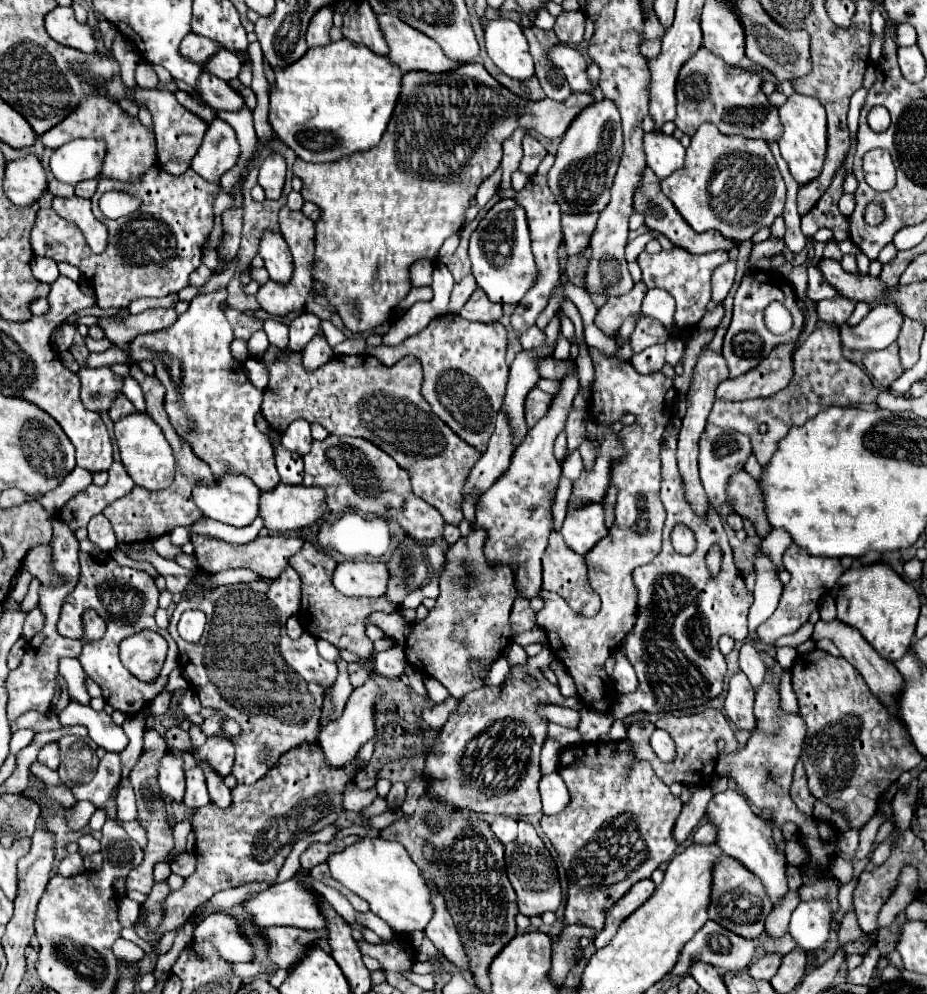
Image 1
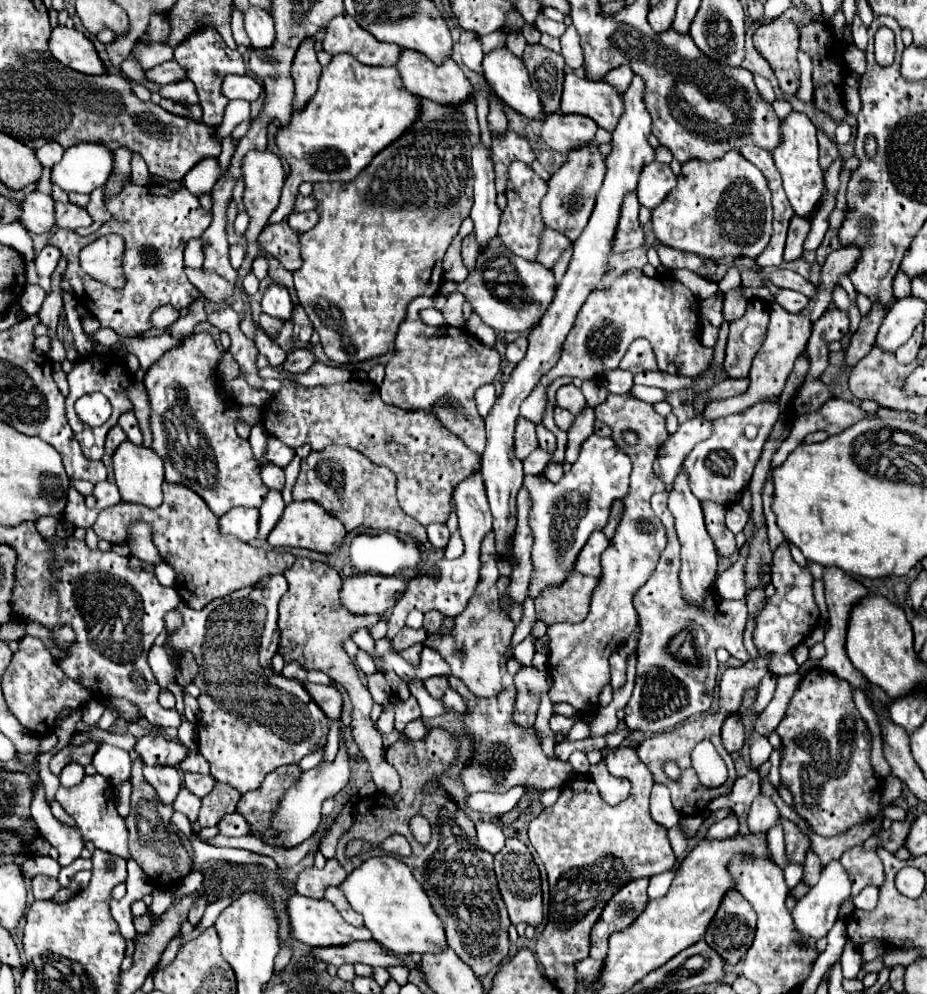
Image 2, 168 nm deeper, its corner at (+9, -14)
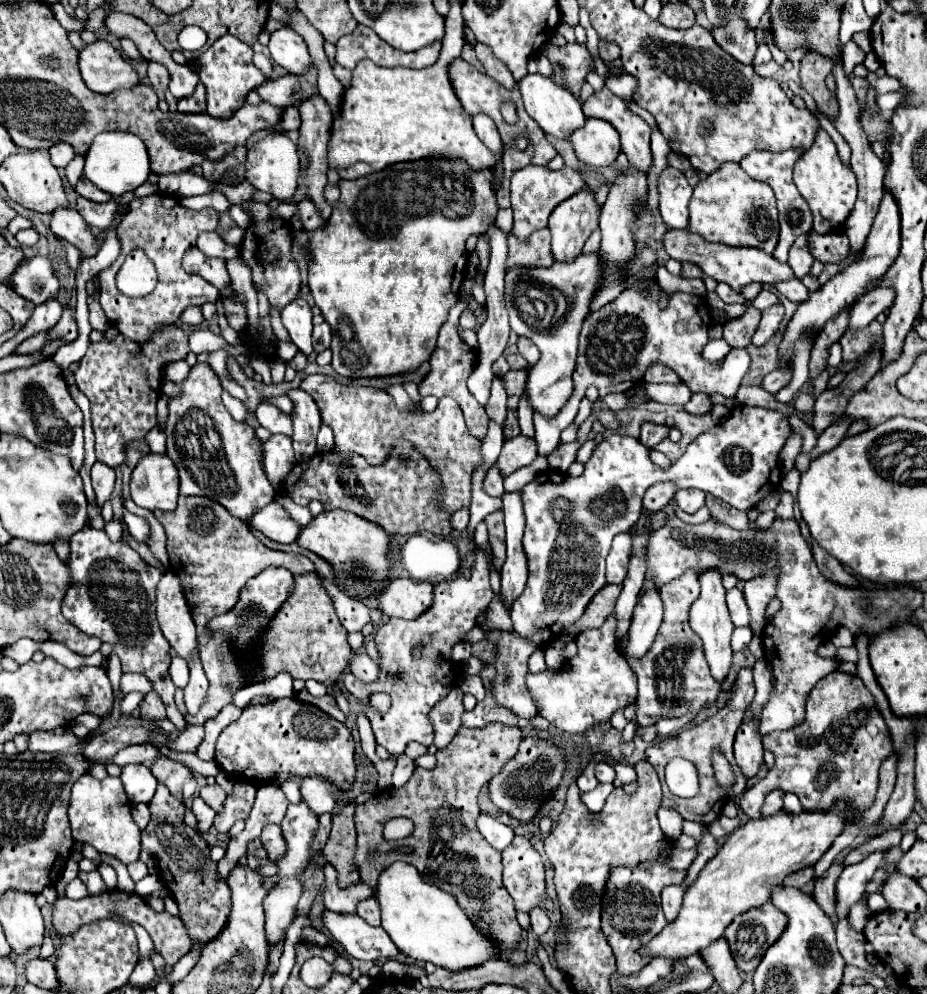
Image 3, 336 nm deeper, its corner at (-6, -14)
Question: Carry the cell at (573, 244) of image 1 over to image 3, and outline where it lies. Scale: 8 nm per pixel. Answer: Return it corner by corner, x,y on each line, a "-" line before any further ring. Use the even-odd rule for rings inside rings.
548,228
534,232
530,236
528,244
516,240
512,234
510,234
508,242
510,242
508,268
512,268
512,264
520,264
520,266
552,266
554,264

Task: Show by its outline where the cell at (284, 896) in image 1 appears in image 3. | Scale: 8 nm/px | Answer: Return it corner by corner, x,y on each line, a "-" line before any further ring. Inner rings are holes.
332,910
322,912
322,924
330,932
330,938
342,946
350,958
380,960
394,958
398,948
388,940
382,928
366,924
358,914
338,914

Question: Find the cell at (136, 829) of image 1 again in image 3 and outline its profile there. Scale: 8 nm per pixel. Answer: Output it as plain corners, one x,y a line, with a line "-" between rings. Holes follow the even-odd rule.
80,776
72,786
70,796
70,826
72,836
78,842
92,844
98,852
112,854
120,858
124,864
136,862
140,856
140,828
130,814
132,802
128,800
120,778
106,776
104,780
94,780
92,776

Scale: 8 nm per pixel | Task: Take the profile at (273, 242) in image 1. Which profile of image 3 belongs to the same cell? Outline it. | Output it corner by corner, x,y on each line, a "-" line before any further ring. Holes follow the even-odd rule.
304,298
292,300
288,306
282,308
282,324
286,326
292,342
300,348
302,354
312,352
312,310

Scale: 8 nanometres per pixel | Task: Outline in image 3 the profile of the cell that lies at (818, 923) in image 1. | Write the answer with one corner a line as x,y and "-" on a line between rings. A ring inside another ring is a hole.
874,852
866,860
846,866
842,870
840,878
836,880
836,920
838,922
848,918
850,908
864,894
864,888
866,888
868,880
872,878
874,870
882,864
882,858
884,858
882,852

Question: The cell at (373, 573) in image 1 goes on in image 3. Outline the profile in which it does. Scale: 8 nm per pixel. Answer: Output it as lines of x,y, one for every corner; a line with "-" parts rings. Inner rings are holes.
412,578
388,580
388,584
378,592
376,602
382,614
394,618
412,620
432,604
432,584
416,582

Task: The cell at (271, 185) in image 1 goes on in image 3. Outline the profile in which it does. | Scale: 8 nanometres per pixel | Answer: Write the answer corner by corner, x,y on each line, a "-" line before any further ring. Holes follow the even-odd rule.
268,134
264,140
260,140
254,148
248,150
246,156
246,180
268,194
272,194
276,200
292,200
298,190
298,152
296,144
286,134

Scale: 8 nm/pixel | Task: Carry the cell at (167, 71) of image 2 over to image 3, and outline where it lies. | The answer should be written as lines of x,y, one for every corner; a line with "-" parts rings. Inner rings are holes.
150,62
148,64
148,78
150,78
150,84
156,88
156,90
168,90
168,84
170,84
170,74
168,74
168,68
160,62

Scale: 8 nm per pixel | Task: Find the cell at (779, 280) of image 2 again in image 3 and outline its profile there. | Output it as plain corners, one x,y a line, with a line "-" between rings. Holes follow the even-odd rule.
668,230
664,234
664,250
668,252
670,258
676,258
680,262
694,262
702,268
702,272
718,282
730,284
734,290
740,290
742,286
750,282
760,282
760,284
774,284
774,282
784,282
792,280
794,272
788,264
780,264
776,258
760,252
760,248
730,248
724,244
712,244
706,242
698,234
690,234
686,230

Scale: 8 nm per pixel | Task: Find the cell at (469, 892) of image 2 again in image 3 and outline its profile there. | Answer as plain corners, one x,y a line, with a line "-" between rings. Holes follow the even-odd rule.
500,722
486,724
482,728
462,726
454,740
436,752
438,762
432,770
416,766
404,786
378,792
372,800
364,802
354,816
358,834
354,862
362,882
374,888
380,872
392,862
410,862
418,868
426,882
432,882
452,894
472,924
500,946
500,952
516,948
522,928
516,920
514,902
502,884
500,852
494,850
476,830
476,820
480,816
476,796
480,788
488,784
488,780
518,752
520,738
520,726
506,726
-
396,816
410,818
414,822
414,832
404,840
386,842
382,838
382,828
-
404,846
410,846
412,852
402,852
-
370,850
378,850
378,856
372,860
368,858
-
474,896
482,900
474,900

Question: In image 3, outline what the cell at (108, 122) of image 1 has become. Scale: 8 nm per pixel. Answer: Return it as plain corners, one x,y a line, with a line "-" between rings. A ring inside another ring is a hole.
66,142
54,144
48,152
50,152
50,160
52,160
52,164
54,164
56,168
66,168
66,166
72,162
72,158
76,156
74,148
72,148
70,144
66,144

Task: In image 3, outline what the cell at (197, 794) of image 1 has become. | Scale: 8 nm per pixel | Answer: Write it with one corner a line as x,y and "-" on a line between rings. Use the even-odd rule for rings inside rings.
198,796
198,798
194,798
194,804
192,804
192,812
194,812
194,816
196,816
196,820
198,820
198,830
200,832
208,832
208,828
212,826
212,822
214,822
214,816
216,816
216,812

